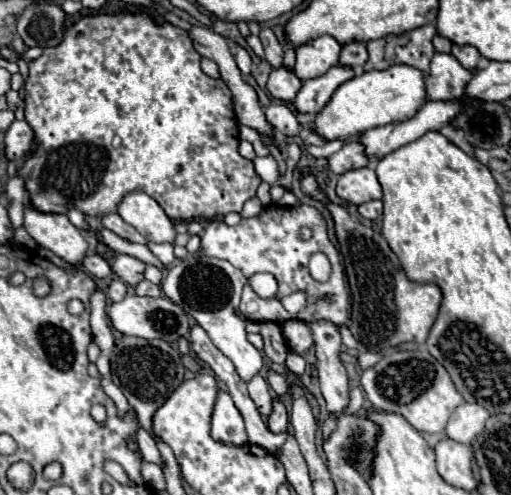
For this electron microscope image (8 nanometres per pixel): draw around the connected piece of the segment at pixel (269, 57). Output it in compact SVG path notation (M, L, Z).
M262 29L262 31L260 31L260 41L262 41L264 51L266 51L266 61L268 61L274 69L282 67L284 49L282 49L282 45L278 43L278 39L274 37L272 29Z

